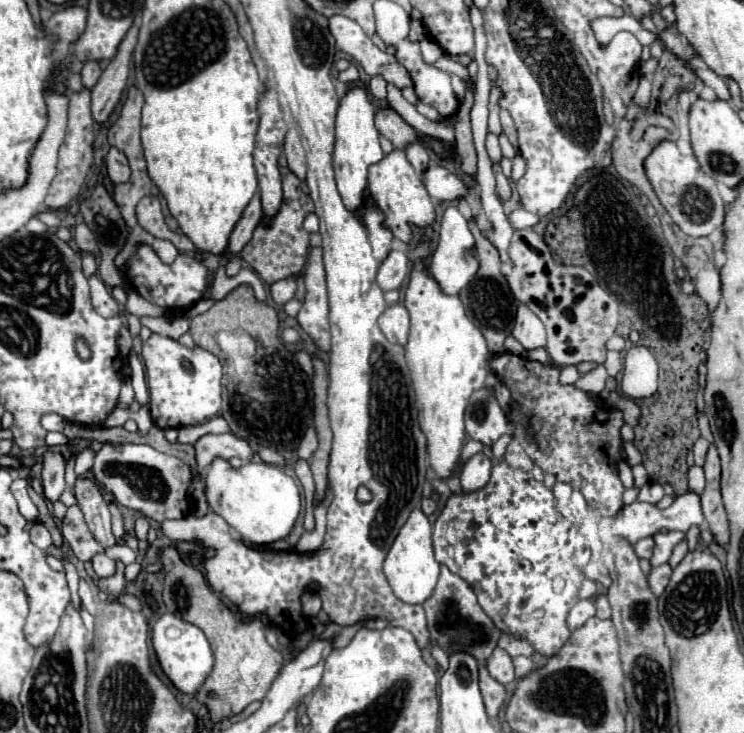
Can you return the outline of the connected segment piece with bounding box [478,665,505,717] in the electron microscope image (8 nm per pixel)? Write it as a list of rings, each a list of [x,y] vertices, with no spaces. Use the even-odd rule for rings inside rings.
[[[479,666],[479,687],[481,695],[483,695],[483,701],[485,701],[485,707],[487,707],[487,713],[489,717],[495,717],[505,701],[505,687],[501,683],[497,683],[485,666]]]

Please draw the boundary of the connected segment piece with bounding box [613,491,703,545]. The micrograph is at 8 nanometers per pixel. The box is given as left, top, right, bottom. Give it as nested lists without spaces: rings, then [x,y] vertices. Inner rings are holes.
[[[687,491],[683,495],[677,495],[675,501],[671,503],[671,507],[667,507],[667,509],[657,509],[655,505],[641,503],[641,501],[635,501],[631,505],[625,505],[623,511],[617,515],[617,519],[613,523],[613,533],[617,537],[627,539],[631,545],[635,545],[639,539],[651,537],[651,535],[659,533],[661,529],[667,529],[667,531],[677,529],[677,531],[687,533],[689,527],[701,525],[701,523],[703,523],[703,511],[701,511],[701,505],[699,505],[699,495],[693,493],[693,491]]]

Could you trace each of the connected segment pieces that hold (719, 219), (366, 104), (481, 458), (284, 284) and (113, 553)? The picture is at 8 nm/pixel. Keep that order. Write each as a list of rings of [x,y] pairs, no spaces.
[[[671,141],[659,143],[645,161],[647,177],[671,219],[691,237],[707,237],[725,221],[725,203],[717,191],[717,181],[709,177],[693,155],[681,155]]]
[[[361,87],[349,89],[337,109],[333,167],[335,167],[335,181],[337,181],[339,195],[343,197],[343,203],[349,211],[359,211],[361,207],[365,207],[367,185],[369,185],[367,183],[369,167],[379,163],[385,157],[385,153],[379,145],[379,133],[373,125],[373,113],[375,113],[375,107],[367,99],[367,91]]]
[[[475,453],[471,459],[467,459],[459,475],[463,491],[477,491],[485,487],[491,475],[491,467],[493,467],[493,461],[483,453]]]
[[[287,277],[287,279],[281,279],[281,281],[273,283],[269,291],[271,291],[271,297],[273,297],[273,301],[275,301],[277,305],[285,305],[287,301],[293,299],[295,289],[297,289],[295,277]]]
[[[114,545],[105,549],[105,554],[114,560],[122,561],[125,565],[129,565],[136,560],[136,553],[125,545]]]

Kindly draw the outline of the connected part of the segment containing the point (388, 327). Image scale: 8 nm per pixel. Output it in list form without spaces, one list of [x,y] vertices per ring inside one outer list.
[[[401,303],[389,305],[379,317],[379,327],[391,343],[405,345],[409,333],[409,311],[405,309],[405,305]]]

